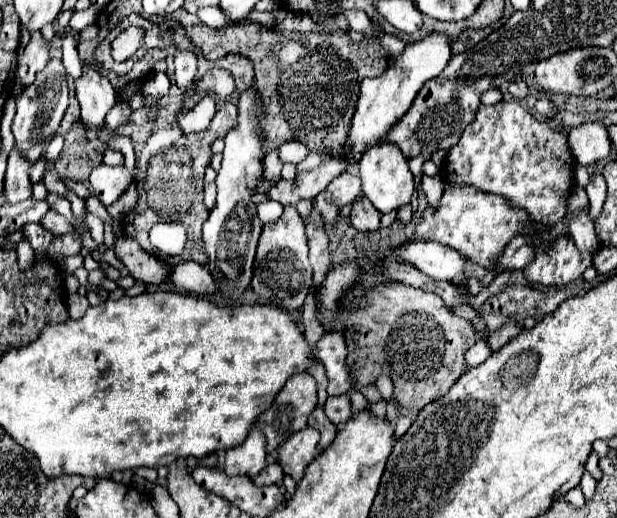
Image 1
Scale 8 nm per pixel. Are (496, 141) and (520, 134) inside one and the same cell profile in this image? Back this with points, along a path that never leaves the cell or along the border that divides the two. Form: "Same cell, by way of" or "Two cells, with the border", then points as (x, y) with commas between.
Same cell, by way of (496, 135), (508, 129)

